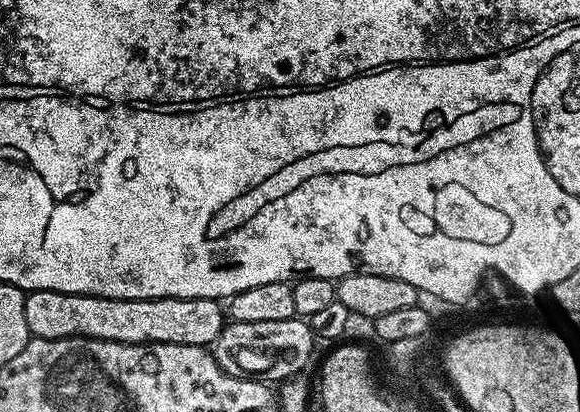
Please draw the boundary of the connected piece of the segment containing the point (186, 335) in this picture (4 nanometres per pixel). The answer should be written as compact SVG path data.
M32 291L25 298L25 321L27 330L34 338L37 339L74 339L77 335L84 335L86 339L104 339L105 341L117 341L118 343L176 343L177 345L197 345L198 347L207 347L218 340L219 335L223 332L225 326L225 311L218 299L102 299L96 295L66 295L56 291Z

